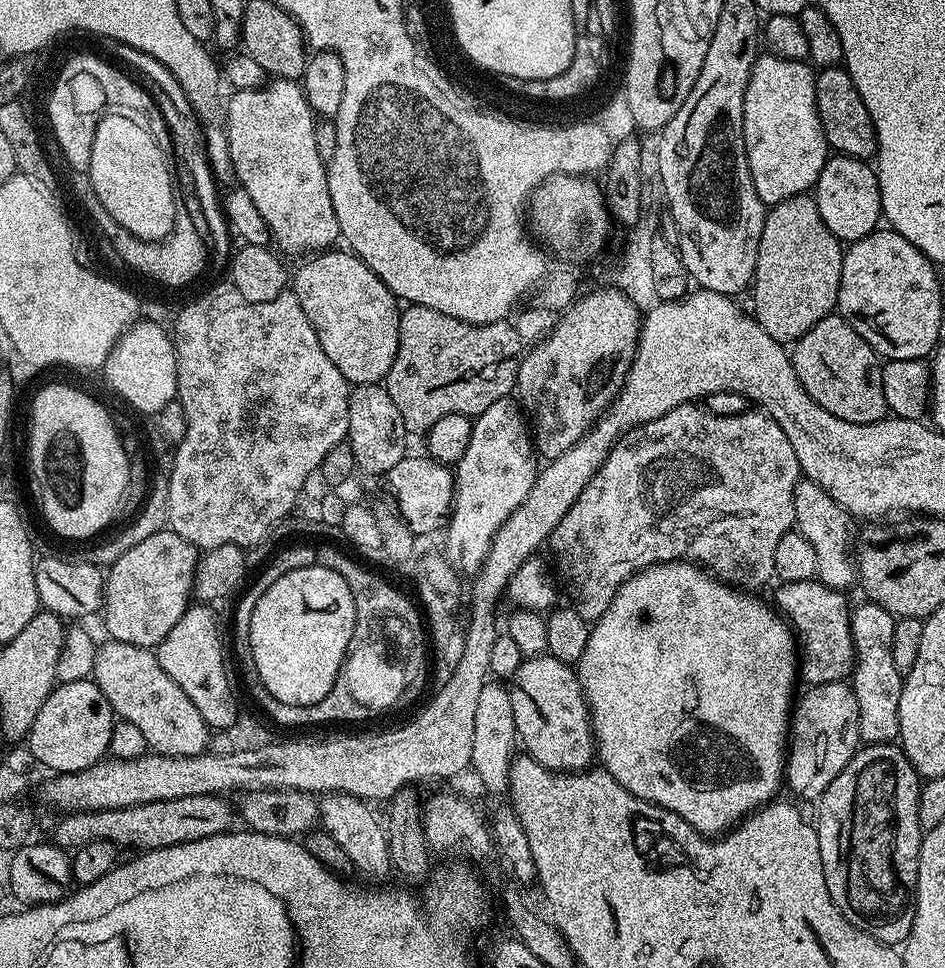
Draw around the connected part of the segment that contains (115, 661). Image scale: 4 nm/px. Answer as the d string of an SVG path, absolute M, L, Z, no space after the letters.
M109 639L96 649L91 679L106 694L113 713L126 722L134 722L146 737L149 749L162 756L199 756L208 744L210 729L198 714L198 706L182 694L182 686L162 670L155 651Z

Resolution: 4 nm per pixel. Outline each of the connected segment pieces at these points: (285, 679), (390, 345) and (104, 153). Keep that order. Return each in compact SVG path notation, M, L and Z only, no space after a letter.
M315 562L307 568L282 574L282 578L278 578L278 582L274 582L262 598L258 598L250 618L250 650L254 654L254 666L258 666L262 686L266 686L278 702L286 702L290 706L309 708L311 704L322 702L326 694L330 694L344 664L344 657L348 655L348 643L354 628L354 598L341 574L324 569Z
M325 250L305 259L290 284L318 334L318 342L322 342L322 350L326 350L326 358L338 366L349 385L378 384L387 377L398 354L401 309L391 290L364 260L348 250L336 251Z
M102 117L94 134L93 149L90 150L89 168L86 179L93 184L106 213L131 234L140 239L160 241L165 239L174 226L178 205L172 193L172 176L168 173L166 155L158 150L154 140L147 140L143 132L136 129L136 124L128 124L127 118Z

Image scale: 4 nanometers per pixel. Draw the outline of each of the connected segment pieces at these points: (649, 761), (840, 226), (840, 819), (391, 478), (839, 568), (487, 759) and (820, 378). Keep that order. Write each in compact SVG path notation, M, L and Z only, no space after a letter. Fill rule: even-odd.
M687 560L655 564L635 572L616 590L606 614L602 614L602 618L591 625L589 642L574 668L588 703L599 763L631 796L637 796L678 814L678 818L682 818L690 826L694 826L694 830L709 838L719 837L735 828L745 816L752 815L757 808L773 803L777 799L776 791L782 788L786 780L786 745L790 739L790 713L794 708L792 687L795 686L796 680L798 684L798 640L791 624L779 611L769 601L768 605L756 596L759 595L725 584L707 568Z
M829 155L828 161L822 166L822 174L818 174L814 199L818 214L822 214L822 222L826 222L826 226L830 226L830 234L842 242L866 238L871 232L877 231L881 223L880 183L875 167L869 161L853 156Z
M895 743L890 744L864 744L856 749L856 753L846 762L846 770L830 782L827 790L820 795L818 807L820 813L814 819L814 827L818 834L818 850L822 854L822 874L826 874L826 890L830 890L830 898L838 906L838 910L858 930L878 938L883 944L893 946L903 945L904 940L910 934L914 914L916 913L916 883L918 882L918 858L920 857L920 842L922 829L918 822L918 794L922 777L916 773L914 766L906 758L903 748Z
M406 454L394 470L386 474L388 488L392 491L391 499L400 517L410 526L417 538L424 538L431 532L439 533L445 527L452 511L452 496L456 492L456 477L447 464L440 464L427 454L412 456ZM396 499L396 500L395 500Z
M801 478L794 488L794 518L796 519L795 531L800 532L802 538L806 538L810 546L814 546L814 554L818 554L818 570L816 571L818 579L826 586L841 590L848 590L851 584L855 585L858 580L858 564L854 559L854 540L852 544L854 520L848 515L847 510L838 502L834 502L834 498L830 498L830 494L826 494L826 490L818 486L818 482Z
M494 680L485 681L474 710L474 746L471 750L472 770L475 770L481 784L492 794L503 795L509 786L509 771L518 746L514 726L514 708L511 691Z
M833 314L822 318L822 322L795 341L790 355L800 385L822 410L855 424L873 424L885 419L888 403L886 394L882 394L881 357L843 316Z

